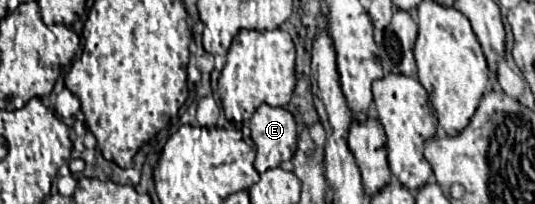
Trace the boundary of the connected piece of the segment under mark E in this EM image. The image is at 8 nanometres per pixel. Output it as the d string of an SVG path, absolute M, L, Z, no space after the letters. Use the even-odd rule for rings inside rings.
M261 105L251 117L251 139L257 145L255 169L259 173L289 161L297 149L297 125L283 107Z

